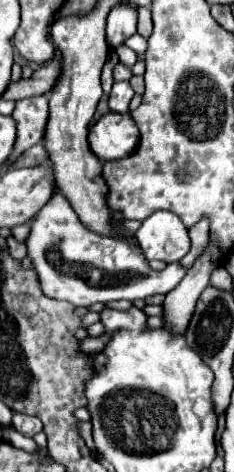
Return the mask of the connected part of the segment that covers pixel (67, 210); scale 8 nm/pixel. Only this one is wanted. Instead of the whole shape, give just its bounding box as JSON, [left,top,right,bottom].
[26,193,186,307]

